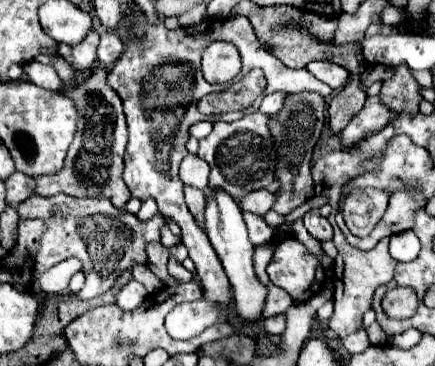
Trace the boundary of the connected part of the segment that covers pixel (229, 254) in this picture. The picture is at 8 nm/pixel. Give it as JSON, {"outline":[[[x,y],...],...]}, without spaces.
{"outline":[[[208,189],[206,195],[206,211],[204,211],[204,221],[206,221],[206,233],[210,237],[210,243],[214,251],[218,253],[224,271],[230,279],[230,285],[234,289],[234,301],[236,301],[236,311],[242,319],[246,321],[256,321],[262,317],[262,307],[266,299],[266,285],[262,285],[256,279],[254,267],[252,267],[252,243],[246,233],[246,223],[242,219],[242,211],[238,203],[224,191],[224,189]]]}

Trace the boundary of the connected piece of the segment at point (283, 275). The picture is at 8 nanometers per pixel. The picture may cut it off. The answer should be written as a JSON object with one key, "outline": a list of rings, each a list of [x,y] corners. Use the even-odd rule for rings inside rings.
{"outline":[[[294,237],[278,243],[266,271],[270,281],[290,293],[296,303],[314,297],[324,283],[324,269]]]}

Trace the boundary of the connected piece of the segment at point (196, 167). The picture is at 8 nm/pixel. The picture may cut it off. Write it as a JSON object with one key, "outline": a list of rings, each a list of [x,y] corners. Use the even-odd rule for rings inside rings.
{"outline":[[[186,155],[184,161],[180,163],[180,179],[184,185],[206,189],[208,173],[210,173],[208,163],[204,163],[204,159],[200,159],[198,155]]]}

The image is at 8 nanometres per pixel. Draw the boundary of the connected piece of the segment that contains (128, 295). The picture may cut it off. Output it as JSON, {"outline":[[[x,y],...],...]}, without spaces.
{"outline":[[[132,279],[132,281],[130,281],[128,285],[124,285],[122,291],[118,293],[116,305],[120,305],[124,311],[132,311],[132,309],[136,309],[136,307],[146,299],[146,295],[148,295],[148,293],[146,293],[144,285]]]}

